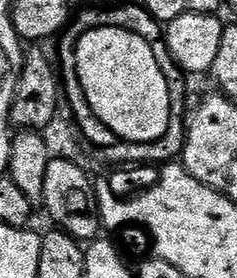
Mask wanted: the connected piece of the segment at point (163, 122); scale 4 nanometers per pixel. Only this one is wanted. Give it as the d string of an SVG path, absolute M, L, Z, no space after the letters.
M90 28L78 40L78 49L72 56L72 63L78 71L78 84L84 86L88 106L100 118L108 130L117 134L119 141L128 143L151 143L160 139L170 125L170 91L168 82L160 70L156 58L159 53L138 32L126 28Z

